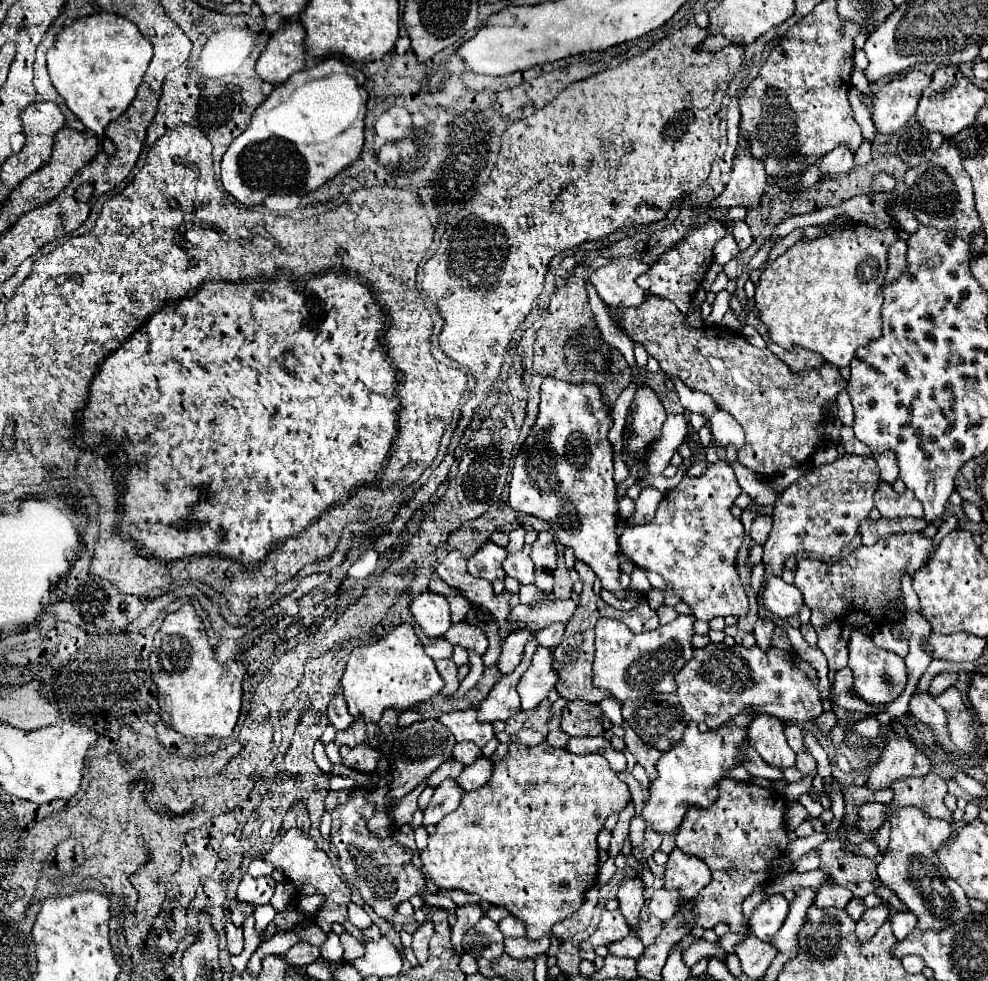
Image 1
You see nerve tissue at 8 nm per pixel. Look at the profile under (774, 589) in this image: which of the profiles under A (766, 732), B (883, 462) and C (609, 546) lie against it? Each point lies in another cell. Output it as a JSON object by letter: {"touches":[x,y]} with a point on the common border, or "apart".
{"A":"apart","B":"apart","C":"apart"}

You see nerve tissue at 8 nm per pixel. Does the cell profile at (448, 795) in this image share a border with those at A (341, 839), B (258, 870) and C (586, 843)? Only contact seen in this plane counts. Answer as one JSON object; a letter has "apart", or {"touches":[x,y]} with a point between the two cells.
{"A":"apart","B":"apart","C":{"touches":[452,810]}}

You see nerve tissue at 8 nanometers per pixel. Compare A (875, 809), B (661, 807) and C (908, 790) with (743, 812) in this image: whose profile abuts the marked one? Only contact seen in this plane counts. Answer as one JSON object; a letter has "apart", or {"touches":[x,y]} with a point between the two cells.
{"A":"apart","B":{"touches":[703,807]},"C":"apart"}

